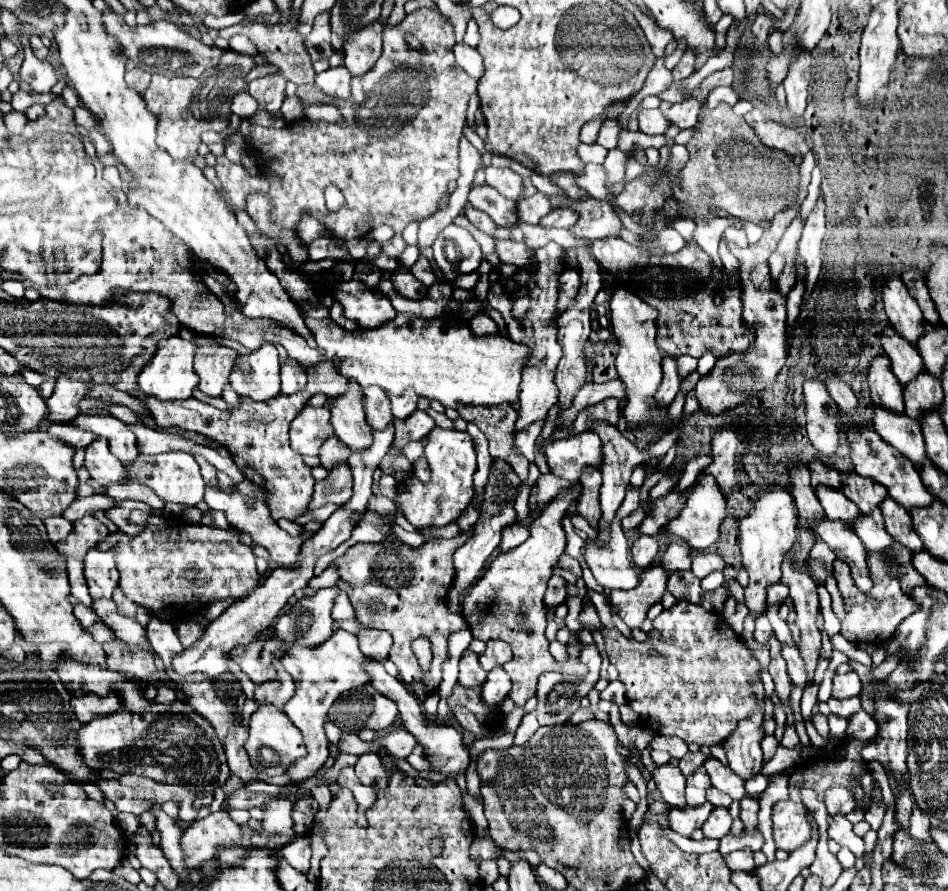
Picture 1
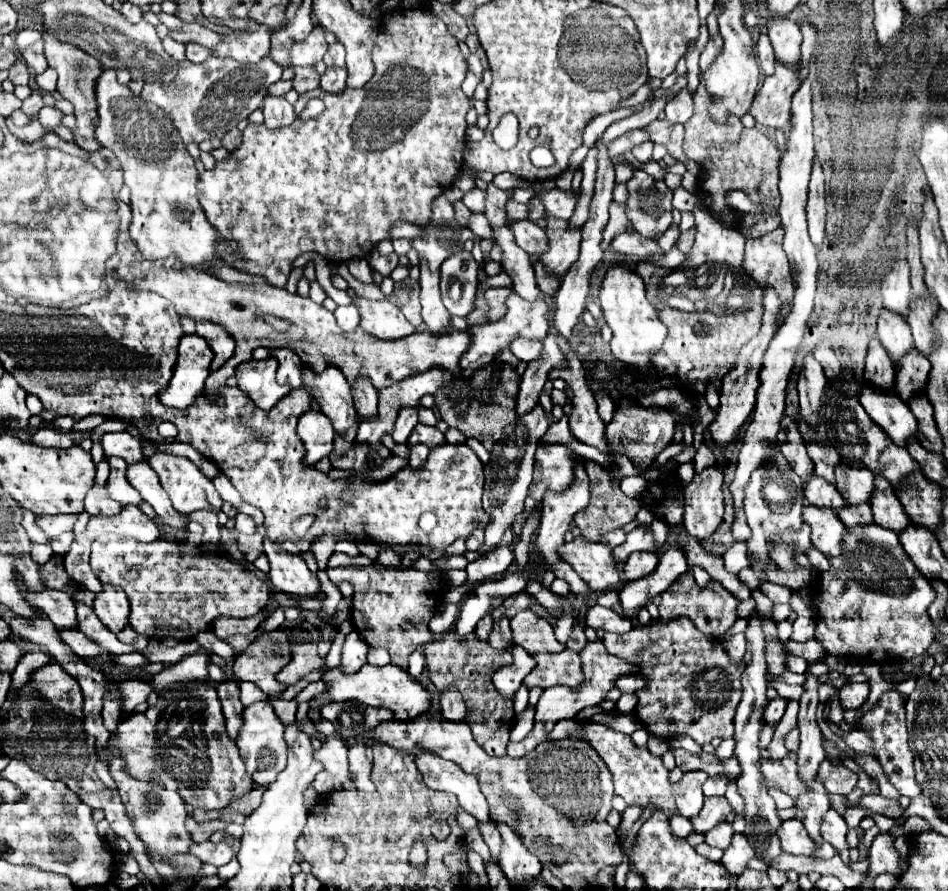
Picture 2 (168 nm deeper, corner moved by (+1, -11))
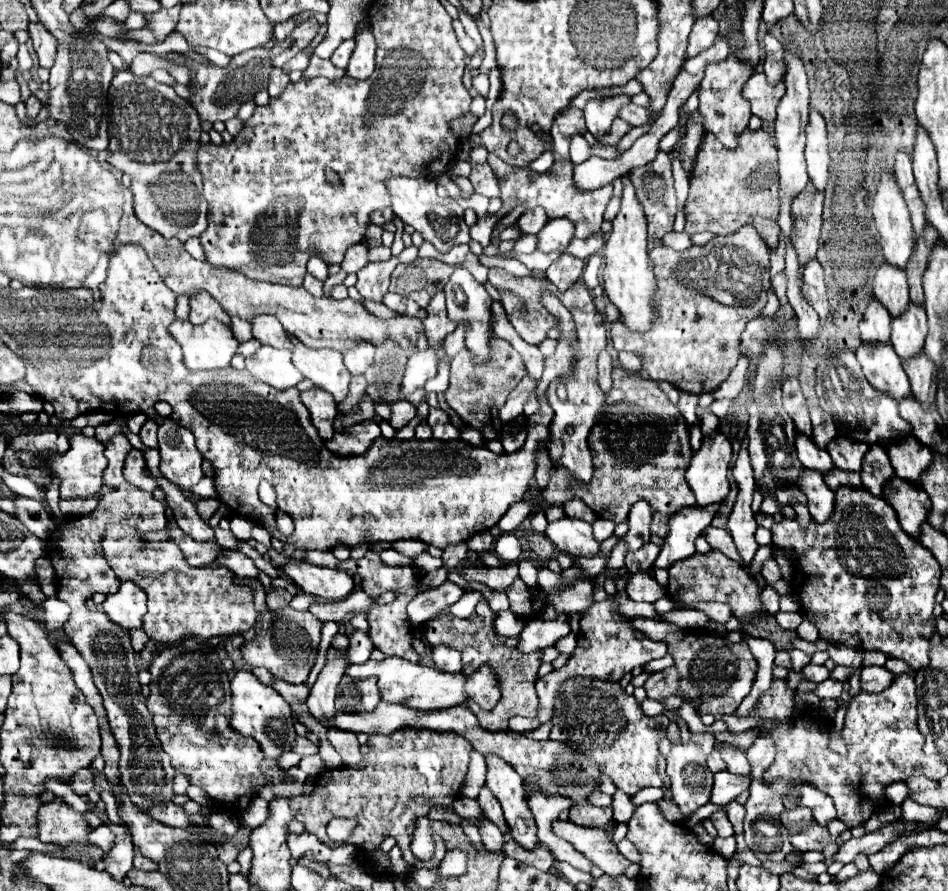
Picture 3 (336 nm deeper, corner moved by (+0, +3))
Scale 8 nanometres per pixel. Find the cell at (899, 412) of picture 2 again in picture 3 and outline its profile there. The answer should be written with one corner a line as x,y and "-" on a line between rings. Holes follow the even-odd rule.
864,344
856,350
856,358
862,366
866,380
874,390
894,398
896,402
910,398
910,382
908,376
896,360
896,352
892,352
892,344

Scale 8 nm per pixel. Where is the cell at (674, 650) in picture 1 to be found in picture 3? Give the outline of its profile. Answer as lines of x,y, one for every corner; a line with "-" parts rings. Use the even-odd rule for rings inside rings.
634,618
632,628
642,632
646,638
668,644
668,654
674,658
674,666
650,674
644,690
652,700
664,702
670,696
680,696
684,702
692,704
700,716
704,714
732,714
744,696
748,696
756,674
756,660
748,650
746,642
732,644
726,636
704,632
704,630
684,630
676,624
658,622
650,618

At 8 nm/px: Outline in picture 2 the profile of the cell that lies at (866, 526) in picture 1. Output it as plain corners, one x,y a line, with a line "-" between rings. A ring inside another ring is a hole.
863,504
863,506
843,506
843,510
837,510
841,522
847,528
853,526
865,526
873,522
873,514
871,514
871,506

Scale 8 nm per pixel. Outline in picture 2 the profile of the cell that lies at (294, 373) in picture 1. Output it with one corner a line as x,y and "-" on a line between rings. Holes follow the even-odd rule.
273,348
269,352
273,358
279,360
277,380
281,384
291,384
293,388
299,388
301,386
301,370
303,370
303,362
299,360
299,356
289,348

